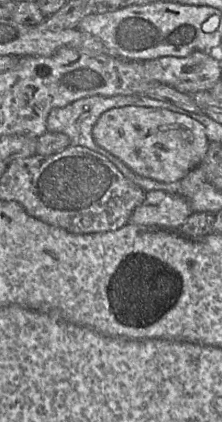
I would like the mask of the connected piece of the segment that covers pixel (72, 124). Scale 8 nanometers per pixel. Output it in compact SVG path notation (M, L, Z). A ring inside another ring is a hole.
M116 95L116 96L91 96L82 98L72 102L71 104L61 107L54 108L50 111L47 118L47 131L49 132L60 132L66 134L70 138L70 146L83 146L92 151L95 151L109 160L109 154L104 152L104 148L100 147L93 138L92 129L95 123L98 121L99 117L106 111L119 108L124 106L141 106L141 107L151 107L159 109L167 109L172 112L179 114L190 114L188 111L184 111L183 108L164 102L161 100L153 99L144 95Z

